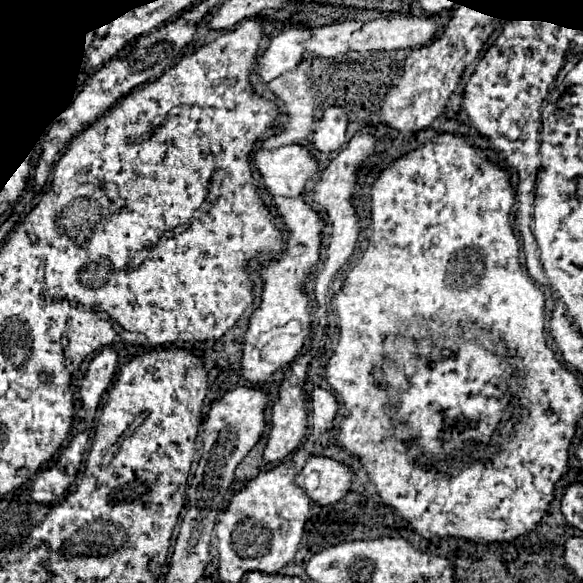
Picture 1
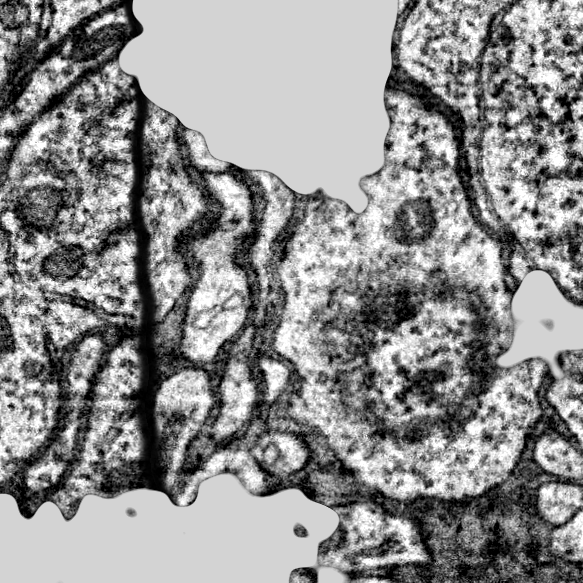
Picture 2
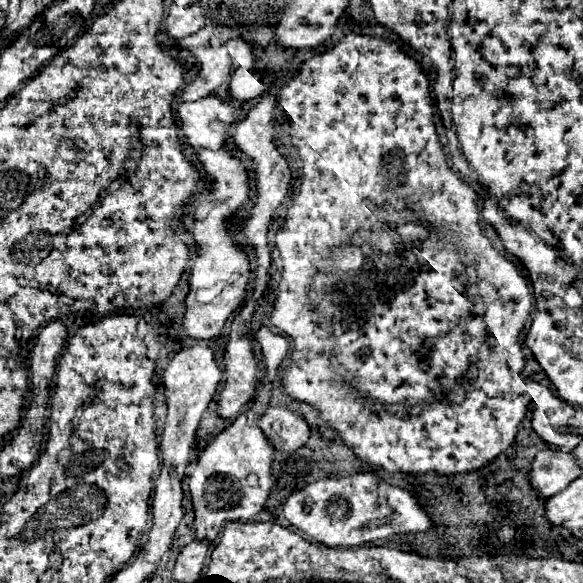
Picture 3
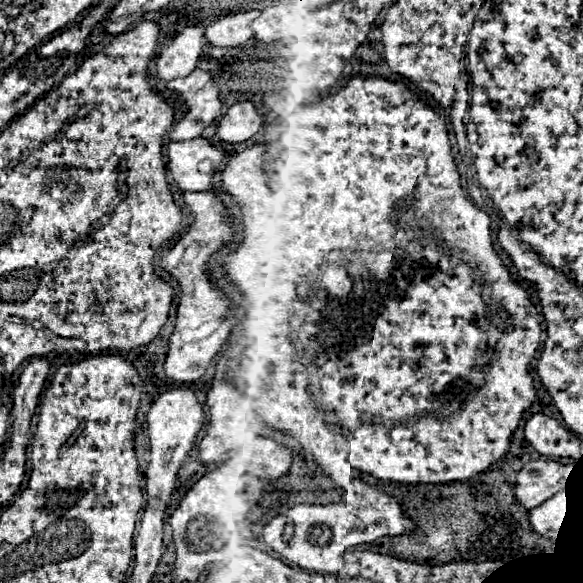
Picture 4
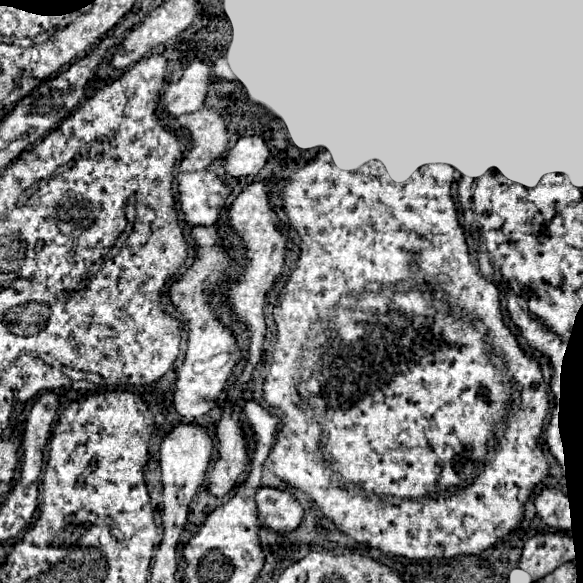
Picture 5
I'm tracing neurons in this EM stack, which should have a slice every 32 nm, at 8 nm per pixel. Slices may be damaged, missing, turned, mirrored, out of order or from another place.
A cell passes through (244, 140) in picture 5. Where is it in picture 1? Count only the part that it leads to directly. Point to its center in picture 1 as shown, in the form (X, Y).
(331, 137)

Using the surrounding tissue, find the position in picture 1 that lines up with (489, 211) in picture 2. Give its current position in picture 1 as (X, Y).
(538, 262)

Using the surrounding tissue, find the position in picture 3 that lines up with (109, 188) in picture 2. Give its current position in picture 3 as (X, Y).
(76, 171)

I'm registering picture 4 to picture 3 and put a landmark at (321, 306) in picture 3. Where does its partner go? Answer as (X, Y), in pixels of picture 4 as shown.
(308, 332)

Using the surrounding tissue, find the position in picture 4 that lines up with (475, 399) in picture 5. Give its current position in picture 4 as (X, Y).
(469, 328)

